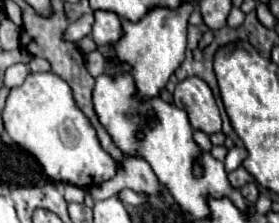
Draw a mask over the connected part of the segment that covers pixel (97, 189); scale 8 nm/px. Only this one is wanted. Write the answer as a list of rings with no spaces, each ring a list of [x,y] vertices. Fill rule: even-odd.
[[[126,157],[122,159],[122,165],[116,167],[116,175],[110,181],[104,181],[102,185],[94,185],[94,189],[88,189],[94,199],[106,199],[114,197],[122,189],[132,189],[136,193],[148,193],[152,197],[158,195],[160,183],[150,165],[142,161],[142,157]]]

